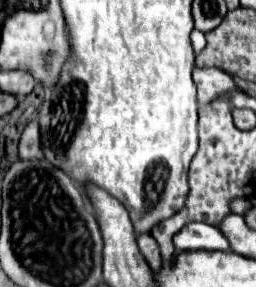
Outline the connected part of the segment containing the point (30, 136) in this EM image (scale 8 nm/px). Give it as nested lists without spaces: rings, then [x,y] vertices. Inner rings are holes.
[[[29,122],[21,142],[19,142],[19,156],[21,160],[41,160],[43,152],[41,152],[41,144],[39,144],[39,124],[37,122]]]

